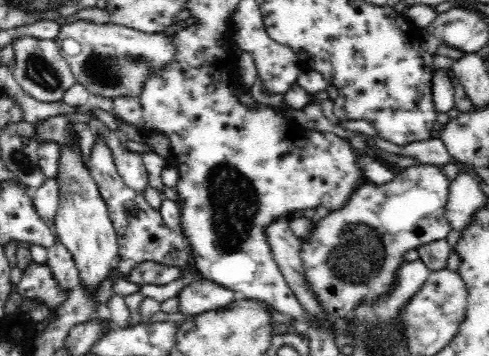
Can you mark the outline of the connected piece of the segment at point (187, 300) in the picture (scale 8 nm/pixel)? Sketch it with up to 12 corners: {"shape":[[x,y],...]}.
{"shape":[[193,276],[177,294],[181,314],[235,302],[233,291]]}

